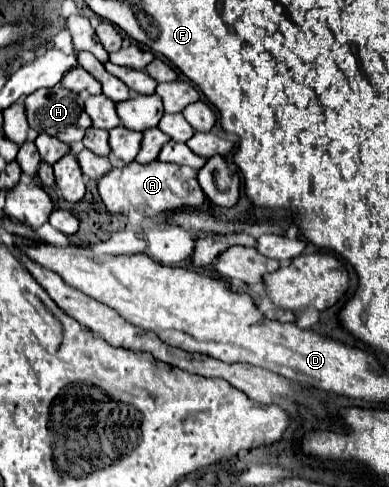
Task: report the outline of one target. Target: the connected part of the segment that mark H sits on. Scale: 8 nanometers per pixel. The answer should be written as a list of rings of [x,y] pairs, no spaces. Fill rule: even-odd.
[[[53,86],[51,90],[47,90],[47,88],[37,90],[35,94],[29,94],[25,98],[27,122],[39,134],[51,134],[67,144],[79,142],[85,136],[85,130],[91,126],[91,118],[87,116],[83,102],[85,102],[83,96],[73,94],[71,90],[65,90],[61,86]]]

